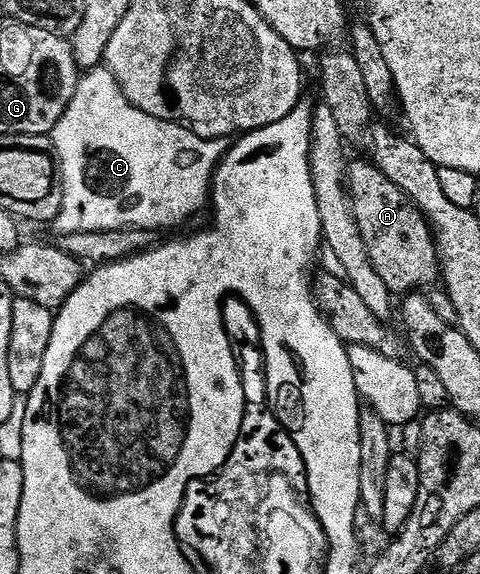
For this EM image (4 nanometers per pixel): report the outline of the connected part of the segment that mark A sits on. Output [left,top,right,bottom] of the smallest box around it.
[346,160,439,296]

